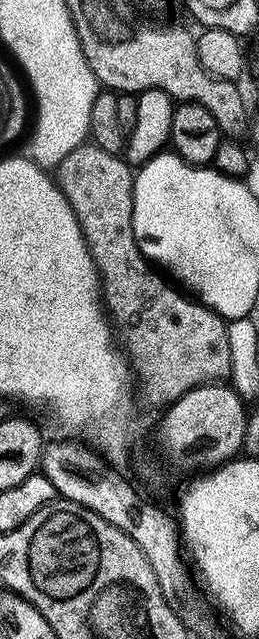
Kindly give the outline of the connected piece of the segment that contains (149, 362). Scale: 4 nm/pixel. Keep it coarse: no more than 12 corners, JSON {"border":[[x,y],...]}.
{"border":[[133,167],[55,168],[139,389],[164,408],[230,370],[227,321],[137,246]]}

